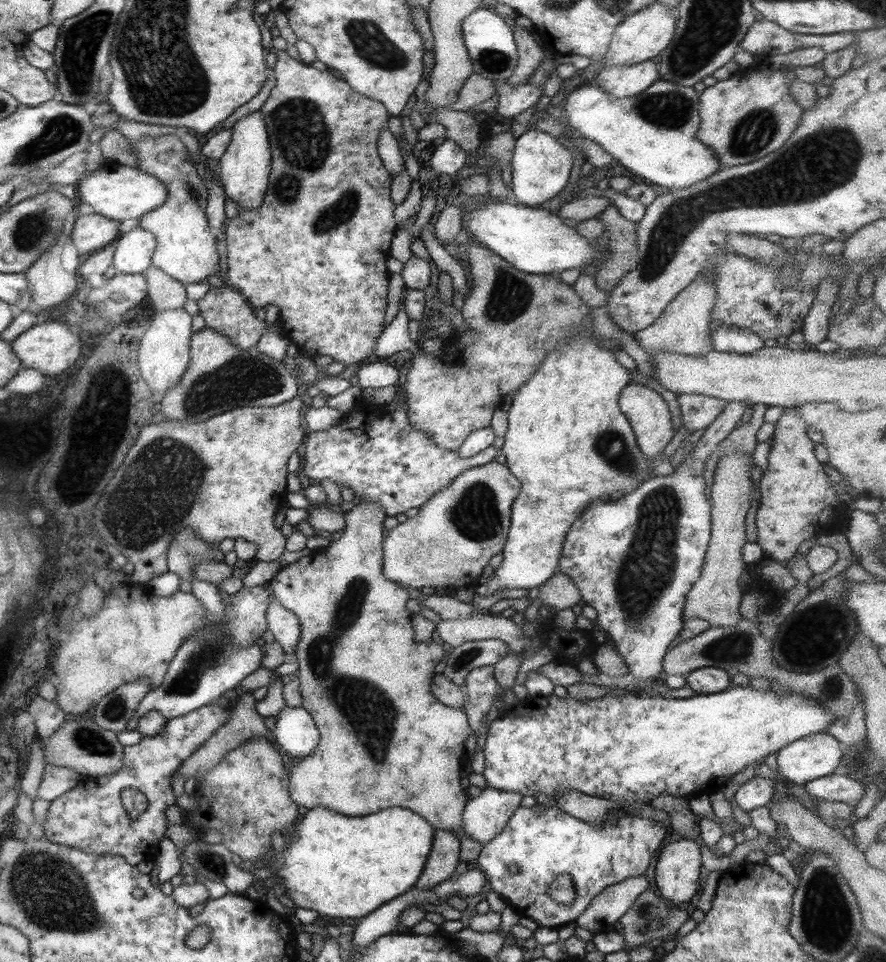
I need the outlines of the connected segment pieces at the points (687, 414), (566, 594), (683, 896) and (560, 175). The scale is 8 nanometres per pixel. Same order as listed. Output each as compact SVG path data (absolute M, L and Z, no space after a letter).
M697 394L677 395L677 399L681 408L682 424L692 432L709 427L729 403L713 396Z
M563 573L552 576L548 583L538 589L540 590L538 598L542 600L543 606L551 607L556 613L572 609L583 600L576 584Z
M682 839L669 844L661 853L656 862L654 882L662 898L687 906L700 886L700 847L695 841Z
M530 128L515 140L511 166L513 181L510 191L514 192L520 205L531 207L560 194L572 174L574 156L568 148L558 144L558 140L552 135Z

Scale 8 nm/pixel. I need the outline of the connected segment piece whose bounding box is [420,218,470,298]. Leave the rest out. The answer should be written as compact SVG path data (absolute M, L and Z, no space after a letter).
M432 218L427 225L424 226L420 233L420 238L424 242L424 246L428 250L430 256L436 263L436 266L442 271L447 272L452 277L452 287L458 290L465 296L469 293L470 289L465 281L465 272L458 260L450 255L443 245L435 236L435 225Z

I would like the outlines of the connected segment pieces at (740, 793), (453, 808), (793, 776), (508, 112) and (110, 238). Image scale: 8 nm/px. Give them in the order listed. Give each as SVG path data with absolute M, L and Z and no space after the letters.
M754 776L737 790L734 806L740 806L744 812L752 812L755 808L767 806L775 794L776 783L766 777Z
M362 499L357 506L348 507L345 518L344 533L336 541L323 550L315 551L311 556L281 568L280 573L270 582L271 594L276 596L278 602L288 611L292 611L300 621L300 640L295 647L293 660L299 664L295 674L299 680L299 687L302 698L302 707L314 719L319 728L321 739L317 744L316 752L301 760L297 766L291 768L289 773L289 793L291 799L304 808L311 809L319 806L330 808L333 811L344 813L346 816L366 816L380 812L392 806L414 806L412 812L420 815L430 826L435 829L444 829L458 834L463 830L462 813L466 802L470 798L466 792L466 783L460 778L460 770L468 763L468 756L465 754L465 744L470 736L468 716L463 708L449 708L440 703L431 694L432 679L436 673L434 668L443 660L444 649L430 639L428 642L415 642L414 628L411 622L411 613L406 608L410 600L407 590L390 580L386 580L382 572L384 555L384 520L386 513L378 503Z
M825 731L792 741L777 752L778 770L798 785L828 776L841 766L840 743Z
M494 81L494 85L499 96L497 115L503 119L514 118L534 106L544 96L544 87L529 83L511 87L506 81Z
M96 213L72 218L70 238L77 254L84 258L96 250L111 246L120 236L120 223Z

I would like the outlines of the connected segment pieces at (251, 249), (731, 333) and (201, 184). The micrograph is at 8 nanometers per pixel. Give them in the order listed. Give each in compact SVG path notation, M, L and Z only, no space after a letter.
M277 50L277 63L272 70L276 85L269 98L262 106L262 118L266 122L270 149L272 152L271 173L269 187L266 191L263 203L256 210L242 210L238 205L238 216L229 220L225 231L228 254L228 280L233 288L254 307L265 308L267 304L274 304L279 308L279 321L281 331L286 332L282 336L288 339L300 349L300 354L311 357L329 356L335 362L346 366L364 361L374 355L379 336L385 329L386 306L388 306L388 281L391 274L386 267L386 260L390 255L390 244L394 238L396 220L394 219L395 204L390 198L390 185L393 176L386 170L380 155L378 155L378 135L388 127L390 114L384 104L378 100L370 99L352 90L346 81L338 74L330 70L320 71L311 64L302 60L291 58L285 50Z
M720 325L711 339L713 350L718 352L748 354L764 347L763 340L749 328Z
M175 133L162 134L153 138L148 135L142 140L130 143L130 151L136 153L137 169L160 179L167 190L165 201L156 207L156 210L142 216L137 225L138 228L153 234L156 239L156 248L151 258L152 264L172 278L179 280L184 286L189 282L201 282L213 274L216 275L220 269L217 265L219 257L216 251L216 237L205 216L209 194L203 178L198 175L194 167L195 163L187 159L188 152L179 136Z

